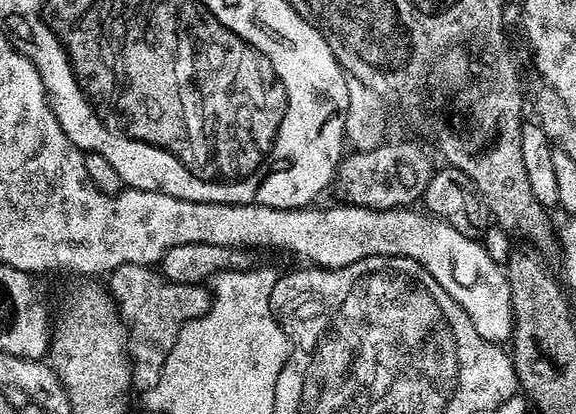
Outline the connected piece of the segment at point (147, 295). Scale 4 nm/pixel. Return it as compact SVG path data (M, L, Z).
M120 264L120 268L111 270L108 289L128 331L133 389L145 392L156 388L156 380L160 380L164 360L168 360L168 352L172 352L172 344L176 344L178 329L185 322L191 322L193 318L208 312L212 301L211 291L202 284L189 286L167 282L157 269L140 264Z

